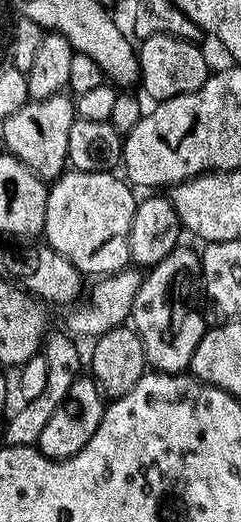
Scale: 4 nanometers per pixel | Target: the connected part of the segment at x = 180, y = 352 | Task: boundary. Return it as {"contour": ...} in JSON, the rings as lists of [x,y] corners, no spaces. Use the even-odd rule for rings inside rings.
{"contour":[[[177,247],[161,263],[150,266],[151,273],[142,278],[139,282],[139,290],[133,299],[131,308],[130,324],[135,330],[135,334],[141,339],[143,350],[147,356],[147,364],[154,372],[157,373],[182,373],[188,368],[193,359],[193,351],[197,351],[197,343],[201,343],[203,334],[207,332],[208,322],[203,322],[203,317],[195,309],[190,309],[183,302],[183,296],[187,293],[187,272],[190,271],[191,265],[198,266],[201,261],[200,254],[191,249]]]}

